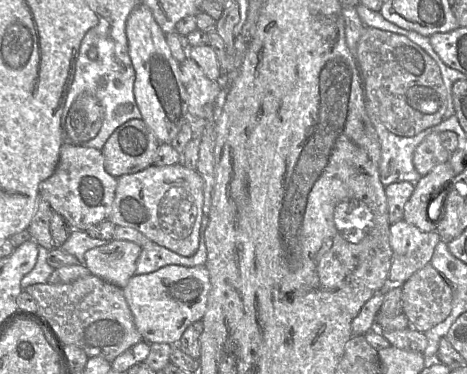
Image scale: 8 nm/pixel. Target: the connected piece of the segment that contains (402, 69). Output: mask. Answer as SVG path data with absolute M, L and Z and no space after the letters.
M366 26L356 63L362 74L370 110L392 133L414 136L439 124L446 111L446 90L436 62L407 36Z

